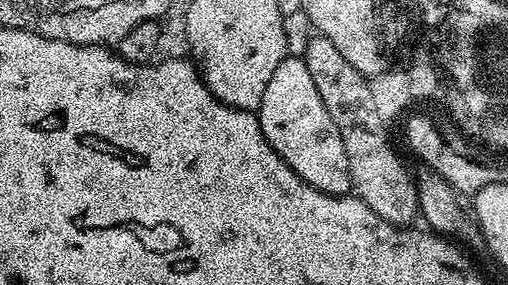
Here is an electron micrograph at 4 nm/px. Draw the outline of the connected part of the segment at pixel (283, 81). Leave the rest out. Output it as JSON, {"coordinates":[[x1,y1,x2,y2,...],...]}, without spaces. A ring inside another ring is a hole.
{"coordinates":[[287,56,272,72,268,88,264,88,264,100,257,111,258,123,268,143,305,182,325,194,346,196,351,193,347,153,343,141,320,100,315,81,305,67,302,56]]}

